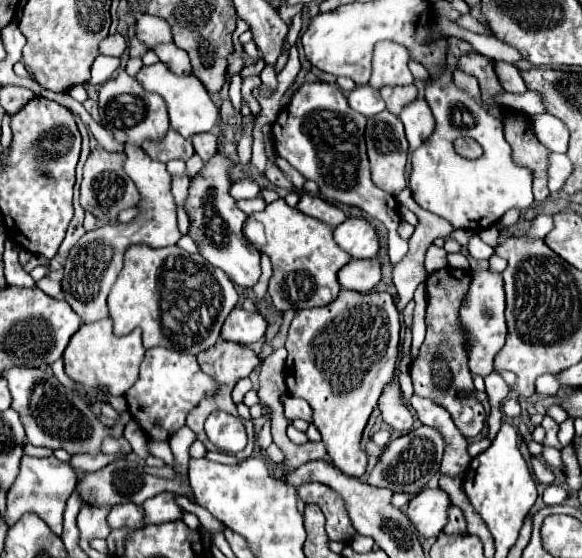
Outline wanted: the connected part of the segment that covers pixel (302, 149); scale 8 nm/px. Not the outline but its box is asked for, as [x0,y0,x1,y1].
[272,82,408,264]

